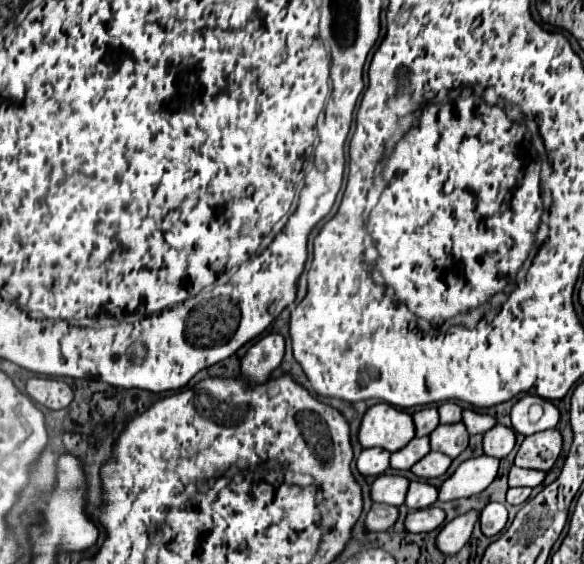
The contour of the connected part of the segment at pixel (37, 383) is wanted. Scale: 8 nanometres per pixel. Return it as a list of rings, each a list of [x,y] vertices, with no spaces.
[[[32,378],[26,384],[26,392],[30,394],[32,400],[52,410],[62,410],[70,406],[70,402],[74,400],[74,390],[64,380]]]

